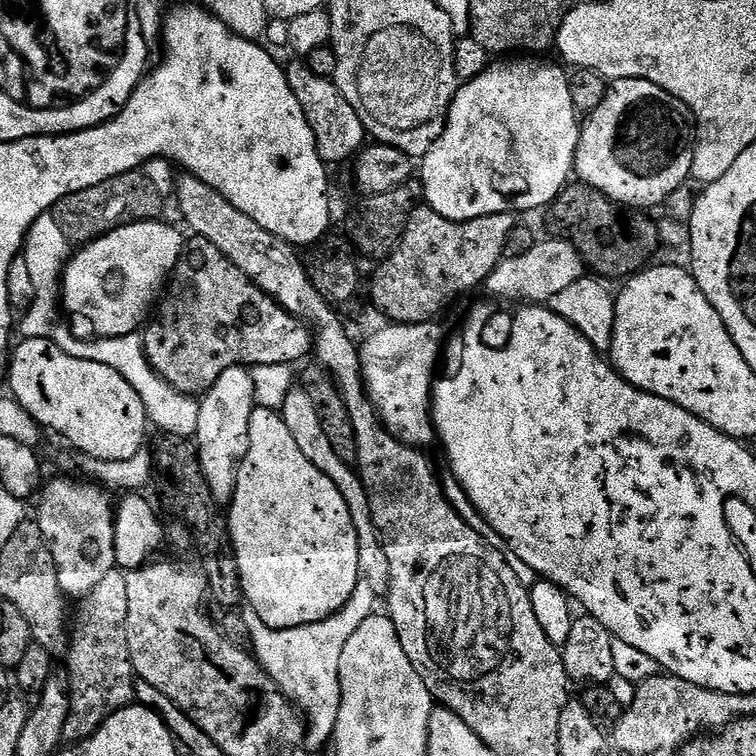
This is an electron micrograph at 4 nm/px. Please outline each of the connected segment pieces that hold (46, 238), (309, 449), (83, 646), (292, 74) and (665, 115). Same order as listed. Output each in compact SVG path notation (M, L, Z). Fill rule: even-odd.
M44 213L36 219L36 225L28 232L27 241L22 249L22 259L30 269L30 278L34 281L36 301L23 313L24 321L21 324L19 321L19 335L24 338L52 340L74 358L93 360L102 366L110 366L110 370L118 370L118 374L122 374L122 378L126 378L126 382L134 386L138 398L142 398L142 406L146 406L149 421L155 427L157 424L162 430L161 433L185 438L195 437L200 400L174 390L174 386L170 386L152 369L144 353L143 339L139 335L119 336L109 340L79 340L72 333L71 327L62 319L58 289L62 284L64 266L70 259L70 245L68 239L62 234L62 230L58 230L55 215Z
M293 386L290 394L286 394L282 415L286 422L286 430L290 430L290 434L294 434L294 442L298 442L298 450L302 450L302 454L306 454L306 458L310 458L310 462L314 462L314 466L318 466L318 470L322 470L322 474L326 474L326 478L330 478L330 482L338 486L338 494L346 498L350 518L358 534L358 562L361 577L375 590L377 597L387 597L390 562L386 562L386 550L382 546L380 535L376 532L370 498L359 471L353 465L342 462L342 458L338 458L338 450L330 446L330 438L326 438L326 430L322 430L322 418L318 418L318 410L314 410L314 402L310 402L310 394L306 394L303 387Z
M113 570L107 572L94 586L91 594L79 601L80 609L76 612L76 629L72 632L72 641L68 644L68 657L64 664L68 667L68 717L64 727L64 740L79 742L89 740L93 734L118 710L127 708L133 703L136 695L130 646L128 645L128 623L126 622L126 575L123 571Z
M296 63L300 64L287 65L286 68L290 90L294 90L294 98L298 98L298 106L302 106L310 122L320 159L328 166L340 164L343 160L351 161L366 144L362 118L358 118L354 106L346 102L346 98L336 89L335 83L329 77L314 75L307 63Z
M617 80L609 87L606 98L602 98L602 106L598 106L598 110L587 113L586 119L583 121L580 130L580 141L577 144L574 172L578 177L579 183L589 184L601 197L609 196L607 199L611 203L619 204L629 210L652 210L655 204L658 204L658 206L663 205L667 197L673 194L674 190L678 189L678 186L691 177L695 147L696 126L691 110L683 102L670 94L666 94L666 90L662 90L662 86L654 86L654 82L646 82L645 80Z

